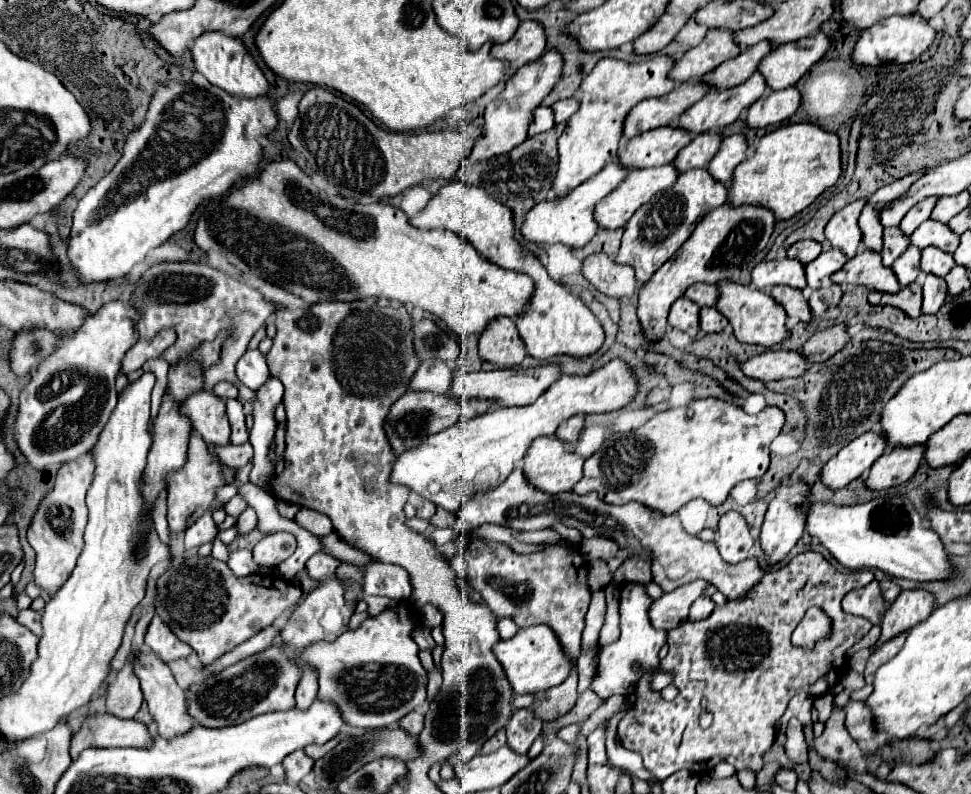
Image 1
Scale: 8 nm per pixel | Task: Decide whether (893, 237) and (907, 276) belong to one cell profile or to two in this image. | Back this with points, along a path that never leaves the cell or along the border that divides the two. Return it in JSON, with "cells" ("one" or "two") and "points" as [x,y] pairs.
{"cells":"two","points":[[891,267],[892,264],[894,264],[894,262],[910,246]]}

